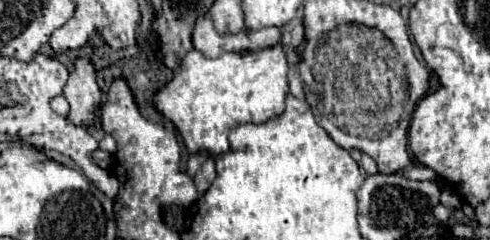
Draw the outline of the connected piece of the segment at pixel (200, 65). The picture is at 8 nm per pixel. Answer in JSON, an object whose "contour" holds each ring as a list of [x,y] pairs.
{"contour":[[[283,44],[253,52],[225,52],[219,58],[205,58],[199,50],[191,50],[173,80],[155,94],[155,106],[175,124],[189,152],[207,150],[217,156],[229,150],[227,134],[233,126],[245,122],[263,124],[285,112],[287,74],[289,60]]]}

